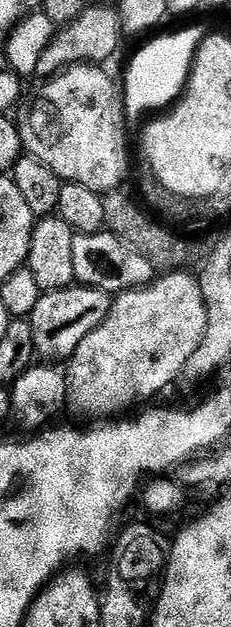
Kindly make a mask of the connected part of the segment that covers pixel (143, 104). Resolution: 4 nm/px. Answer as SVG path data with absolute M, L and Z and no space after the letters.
M188 30L160 36L140 49L133 58L127 72L126 84L123 83L125 110L129 121L136 122L150 108L167 109L181 97L188 83L192 63L195 61L196 39Z

